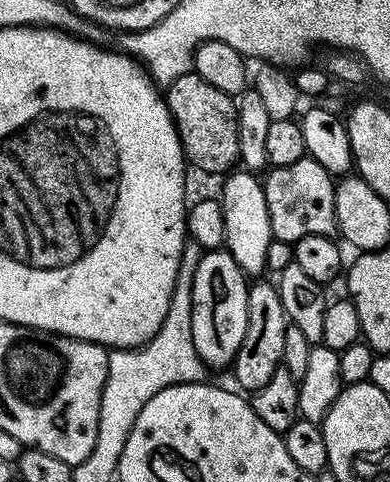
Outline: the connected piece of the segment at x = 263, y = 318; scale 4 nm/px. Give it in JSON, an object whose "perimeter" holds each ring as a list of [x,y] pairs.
{"perimeter":[[[262,280],[255,281],[250,287],[249,328],[232,365],[234,380],[239,384],[237,387],[246,394],[253,394],[262,386],[268,386],[268,378],[276,374],[282,363],[284,330],[288,323],[277,287],[272,282],[260,281]]]}

